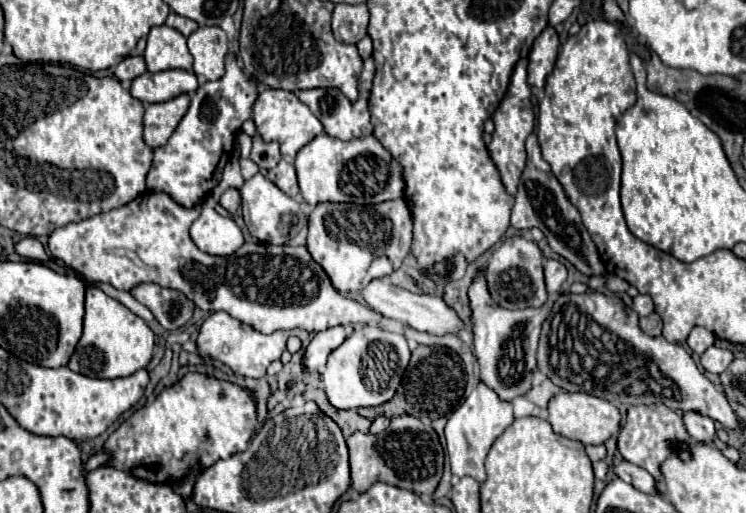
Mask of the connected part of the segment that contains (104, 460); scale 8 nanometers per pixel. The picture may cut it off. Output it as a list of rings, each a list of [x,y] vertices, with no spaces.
[[[97,452],[97,454],[93,454],[93,456],[87,460],[85,470],[93,470],[93,468],[97,468],[97,466],[107,466],[109,460],[111,460],[109,454],[105,454],[105,452]]]

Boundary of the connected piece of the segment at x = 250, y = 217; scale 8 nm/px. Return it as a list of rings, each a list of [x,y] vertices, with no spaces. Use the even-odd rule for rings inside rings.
[[[255,174],[253,178],[245,180],[245,184],[241,186],[241,200],[243,200],[241,208],[243,208],[245,226],[247,226],[249,234],[253,238],[259,238],[261,242],[287,244],[307,224],[307,216],[301,212],[299,202],[295,202],[291,196],[287,196],[283,190],[279,190],[263,174]],[[283,218],[285,218],[285,222],[283,222]]]

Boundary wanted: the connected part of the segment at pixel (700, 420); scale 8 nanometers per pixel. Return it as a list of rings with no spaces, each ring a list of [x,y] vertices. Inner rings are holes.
[[[683,412],[683,424],[689,436],[695,442],[713,442],[715,440],[715,426],[713,420],[707,416],[699,416],[699,412]]]

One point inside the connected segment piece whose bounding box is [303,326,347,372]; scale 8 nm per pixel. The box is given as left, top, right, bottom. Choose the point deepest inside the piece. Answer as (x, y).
(316, 353)

